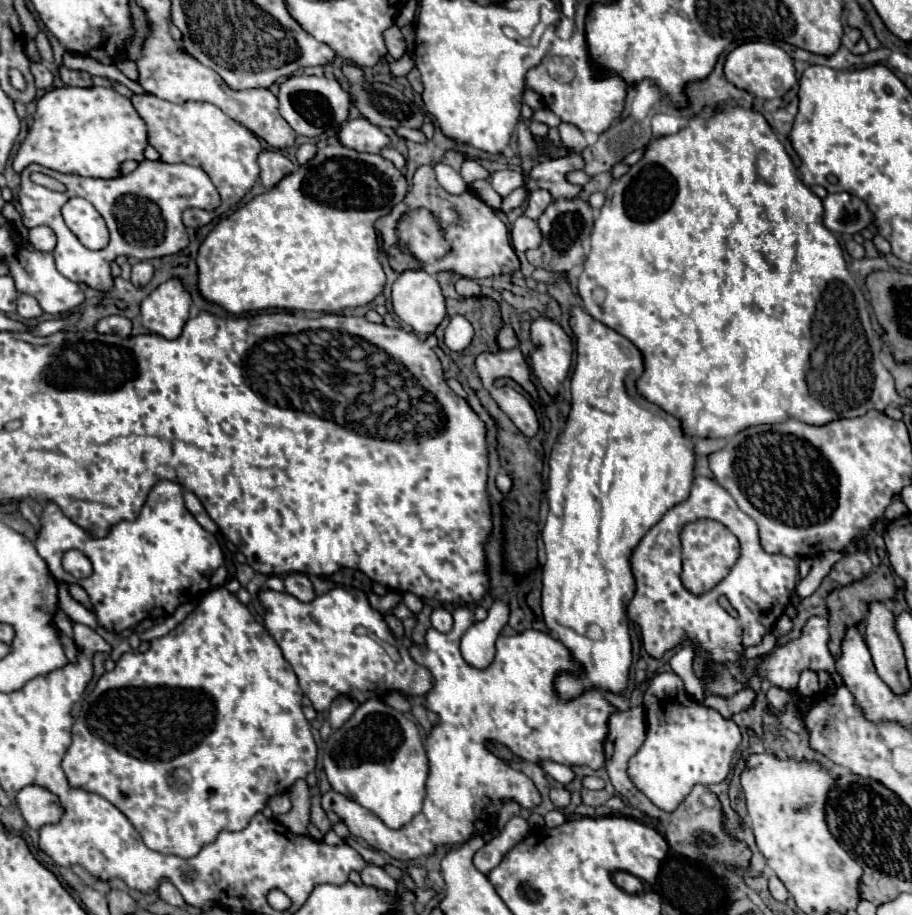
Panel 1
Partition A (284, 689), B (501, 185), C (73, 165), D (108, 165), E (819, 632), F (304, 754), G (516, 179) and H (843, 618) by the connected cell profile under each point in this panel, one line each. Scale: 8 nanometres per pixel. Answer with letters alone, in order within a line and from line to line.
A F
B G
C D
E
H

